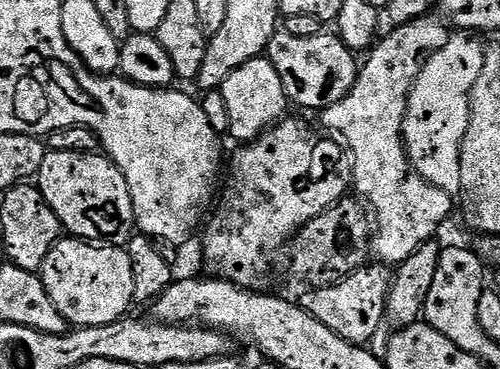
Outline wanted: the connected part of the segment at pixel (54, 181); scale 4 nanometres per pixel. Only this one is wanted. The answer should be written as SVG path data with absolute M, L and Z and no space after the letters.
M50 150L36 176L38 191L56 212L73 237L95 244L126 244L135 233L134 209L128 184L109 158L101 153L56 152Z

